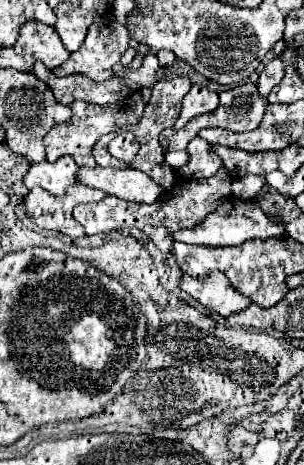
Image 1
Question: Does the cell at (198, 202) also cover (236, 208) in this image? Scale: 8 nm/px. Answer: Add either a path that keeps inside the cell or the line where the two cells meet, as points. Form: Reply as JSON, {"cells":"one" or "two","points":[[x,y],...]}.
{"cells":"two","points":[[175,242],[172,235],[176,231],[185,228],[193,229],[196,225],[200,225],[221,204],[234,197]]}

